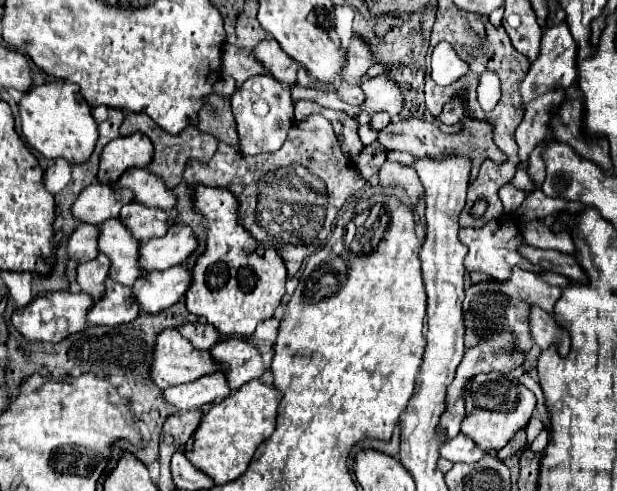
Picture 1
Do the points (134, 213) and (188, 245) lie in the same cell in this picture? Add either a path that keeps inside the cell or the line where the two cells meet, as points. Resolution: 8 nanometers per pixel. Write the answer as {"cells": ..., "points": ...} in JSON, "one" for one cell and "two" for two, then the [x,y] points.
{"cells":"two","points":[[139,244],[151,241],[155,238],[164,237],[164,235],[166,235],[166,233],[168,232],[170,224]]}

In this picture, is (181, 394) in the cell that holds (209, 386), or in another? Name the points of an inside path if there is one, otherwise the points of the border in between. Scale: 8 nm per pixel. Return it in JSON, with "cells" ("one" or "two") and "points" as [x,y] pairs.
{"cells":"one","points":[[199,397]]}

